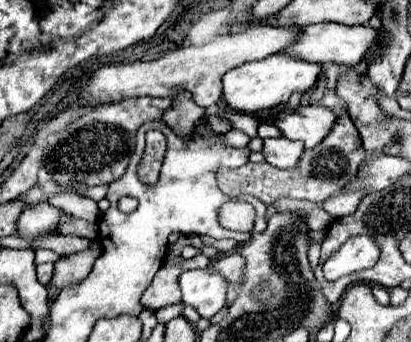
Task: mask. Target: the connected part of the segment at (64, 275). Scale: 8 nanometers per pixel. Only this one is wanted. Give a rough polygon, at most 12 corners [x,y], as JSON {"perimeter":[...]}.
{"perimeter":[[100,245],[67,255],[55,263],[49,291],[55,295],[67,283],[89,275]]}

